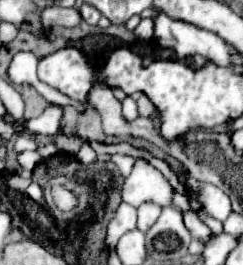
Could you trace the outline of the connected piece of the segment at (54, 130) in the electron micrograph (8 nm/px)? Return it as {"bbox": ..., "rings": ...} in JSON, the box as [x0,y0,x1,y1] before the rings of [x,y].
{"bbox":[26,104,62,136],"rings":[[[50,104],[36,120],[26,120],[26,128],[36,134],[54,136],[60,132],[60,120],[62,120],[62,108],[58,108],[56,104]]]}

